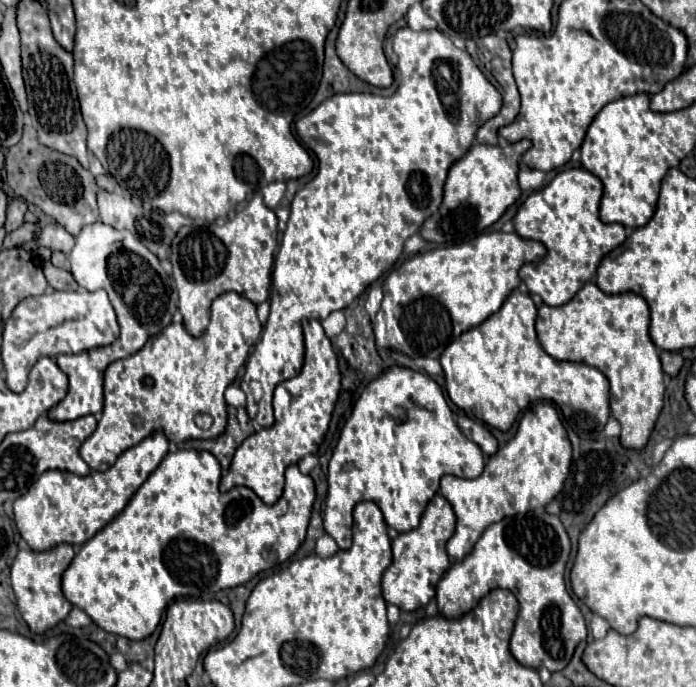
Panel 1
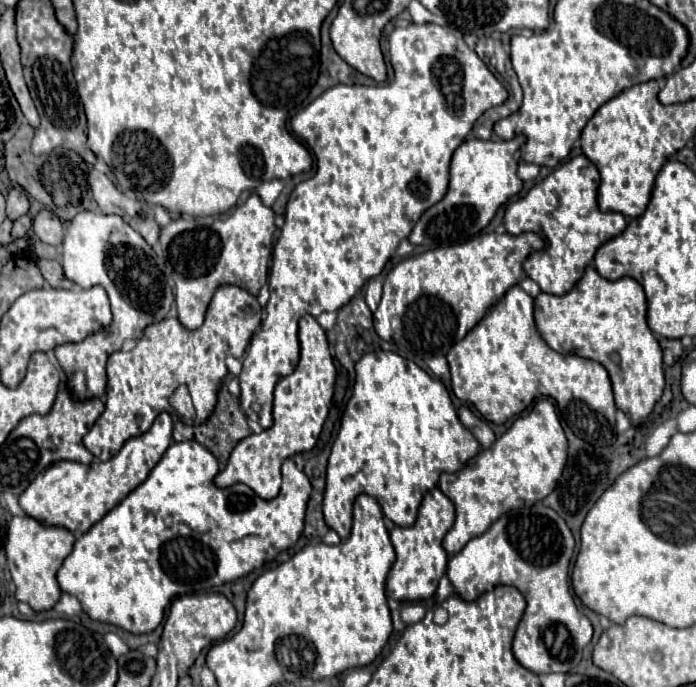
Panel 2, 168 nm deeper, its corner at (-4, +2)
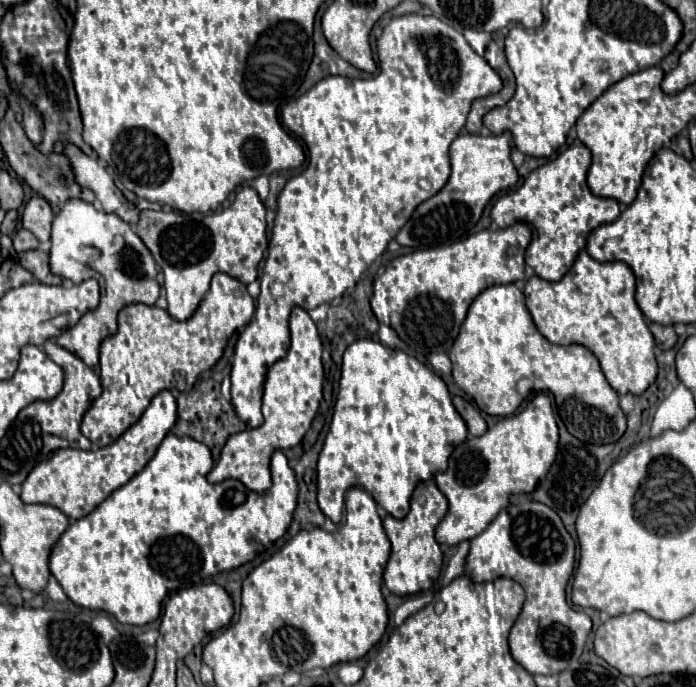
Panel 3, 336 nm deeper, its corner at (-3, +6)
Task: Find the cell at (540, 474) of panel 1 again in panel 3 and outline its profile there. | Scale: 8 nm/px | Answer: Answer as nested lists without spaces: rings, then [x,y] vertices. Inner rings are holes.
[[[546,393],[534,395],[520,413],[498,421],[484,435],[468,435],[468,439],[452,451],[448,469],[436,475],[436,485],[450,503],[446,517],[436,527],[436,541],[458,545],[480,535],[500,509],[508,505],[508,495],[532,493],[536,489],[556,461],[556,453],[558,425]]]

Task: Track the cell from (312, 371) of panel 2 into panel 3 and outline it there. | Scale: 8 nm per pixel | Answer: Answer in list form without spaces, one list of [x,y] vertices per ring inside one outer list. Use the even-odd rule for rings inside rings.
[[[302,307],[292,309],[290,337],[292,343],[288,355],[276,361],[266,375],[264,399],[262,399],[264,423],[256,429],[246,429],[242,433],[236,433],[226,441],[220,453],[220,461],[208,473],[210,483],[220,483],[224,479],[238,479],[252,491],[258,493],[266,491],[272,485],[272,475],[270,475],[272,453],[278,449],[296,447],[310,429],[310,423],[316,417],[322,401],[324,365],[322,365],[322,341],[316,323]]]

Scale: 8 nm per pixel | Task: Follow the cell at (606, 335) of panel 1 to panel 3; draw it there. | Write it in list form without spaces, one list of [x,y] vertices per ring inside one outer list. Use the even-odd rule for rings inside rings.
[[[580,251],[574,267],[558,283],[550,283],[540,277],[532,277],[530,281],[526,281],[524,293],[526,293],[526,307],[532,315],[538,331],[550,343],[556,343],[556,345],[578,343],[578,345],[588,347],[600,361],[608,383],[612,385],[612,389],[618,395],[626,395],[626,393],[642,395],[656,381],[658,363],[656,363],[656,355],[654,355],[654,337],[644,321],[642,311],[638,309],[638,303],[634,297],[636,295],[636,277],[628,265],[624,265],[622,261],[598,263],[586,251]]]

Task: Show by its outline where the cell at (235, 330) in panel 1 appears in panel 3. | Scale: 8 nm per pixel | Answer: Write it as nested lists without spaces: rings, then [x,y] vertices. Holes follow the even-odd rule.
[[[226,273],[212,277],[210,289],[204,295],[196,313],[186,321],[176,321],[160,307],[128,305],[118,315],[118,333],[108,337],[100,347],[100,381],[102,395],[86,411],[82,433],[96,447],[114,443],[128,427],[132,427],[152,397],[160,391],[188,391],[202,371],[212,369],[222,357],[228,339],[244,329],[254,315],[254,299],[246,287]]]

